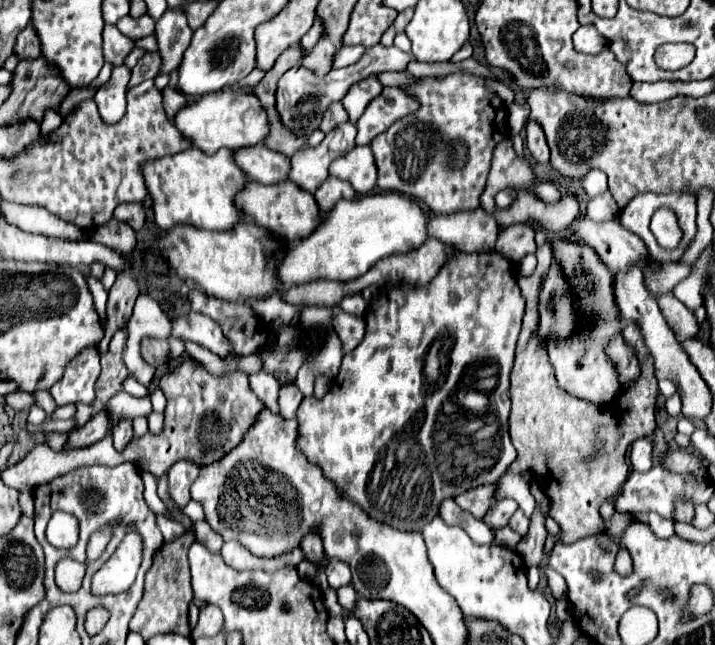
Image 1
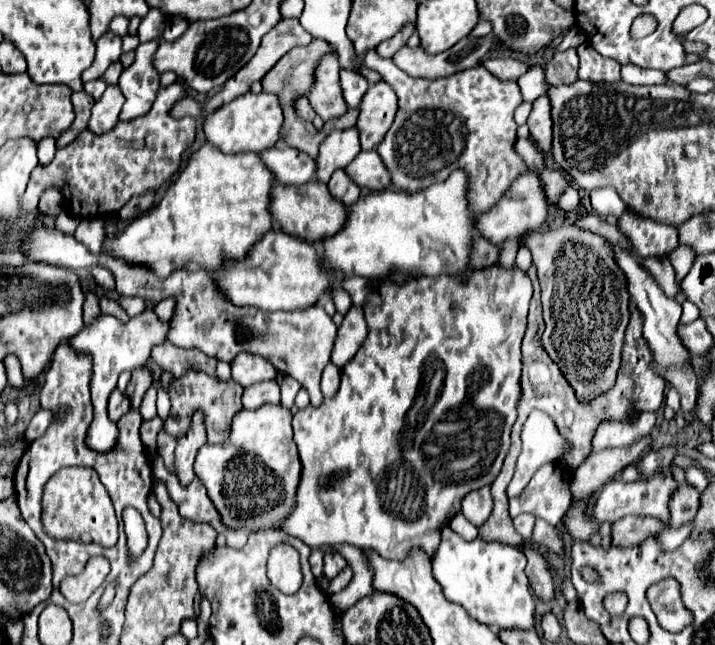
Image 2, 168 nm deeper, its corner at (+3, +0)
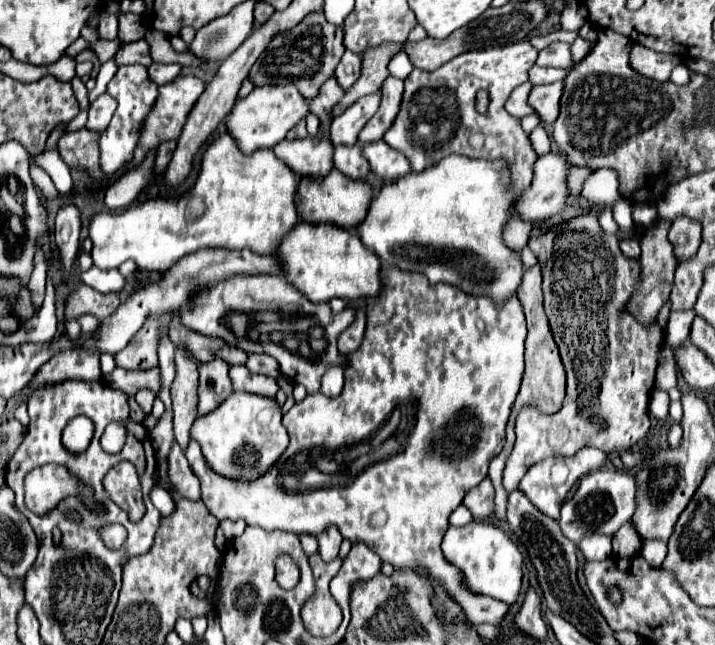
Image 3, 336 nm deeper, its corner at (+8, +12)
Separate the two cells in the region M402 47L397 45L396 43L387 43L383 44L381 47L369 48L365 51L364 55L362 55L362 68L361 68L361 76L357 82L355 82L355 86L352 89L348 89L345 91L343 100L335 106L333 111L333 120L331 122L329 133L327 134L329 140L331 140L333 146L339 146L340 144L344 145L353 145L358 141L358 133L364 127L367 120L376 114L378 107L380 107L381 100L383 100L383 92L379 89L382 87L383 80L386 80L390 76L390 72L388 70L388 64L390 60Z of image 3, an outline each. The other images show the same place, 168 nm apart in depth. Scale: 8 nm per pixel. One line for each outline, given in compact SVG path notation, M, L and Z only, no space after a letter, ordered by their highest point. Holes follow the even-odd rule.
M387 43L365 51L362 55L361 76L352 89L345 91L343 100L335 106L333 117L338 116L346 107L354 104L358 98L377 92L382 87L383 80L390 76L388 64L401 48L396 43Z
M378 90L362 96L354 104L333 117L329 133L327 134L333 146L353 145L358 141L358 133L364 127L367 120L376 114L383 100L383 92Z

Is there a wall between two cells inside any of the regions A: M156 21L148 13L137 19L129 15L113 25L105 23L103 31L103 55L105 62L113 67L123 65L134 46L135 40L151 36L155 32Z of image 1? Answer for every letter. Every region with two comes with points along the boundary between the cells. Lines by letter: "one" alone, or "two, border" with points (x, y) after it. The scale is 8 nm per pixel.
A: two, border (115, 25), (121, 33), (134, 41)

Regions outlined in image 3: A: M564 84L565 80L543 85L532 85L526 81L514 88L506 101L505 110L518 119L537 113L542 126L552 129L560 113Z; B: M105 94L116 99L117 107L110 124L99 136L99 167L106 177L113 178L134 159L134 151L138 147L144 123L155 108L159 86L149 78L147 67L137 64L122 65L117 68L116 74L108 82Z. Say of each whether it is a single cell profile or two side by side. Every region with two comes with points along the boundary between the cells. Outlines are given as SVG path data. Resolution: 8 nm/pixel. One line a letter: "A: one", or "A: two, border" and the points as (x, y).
A: two, border (533, 85), (529, 91), (528, 103), (535, 112)
B: one

